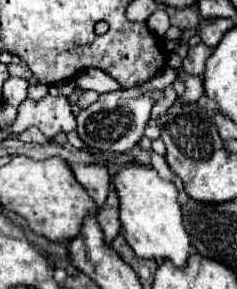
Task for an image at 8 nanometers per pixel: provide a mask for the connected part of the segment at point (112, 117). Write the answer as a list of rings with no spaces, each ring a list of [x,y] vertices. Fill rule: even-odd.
[[[164,67],[156,75],[152,75],[146,83],[140,83],[130,89],[118,89],[110,93],[102,93],[96,103],[92,103],[88,109],[80,111],[76,121],[78,121],[78,135],[80,139],[90,145],[92,149],[98,151],[108,151],[108,153],[126,153],[138,141],[144,137],[144,129],[150,119],[150,111],[154,105],[152,91],[154,89],[164,89],[176,79],[176,71],[172,67]]]

